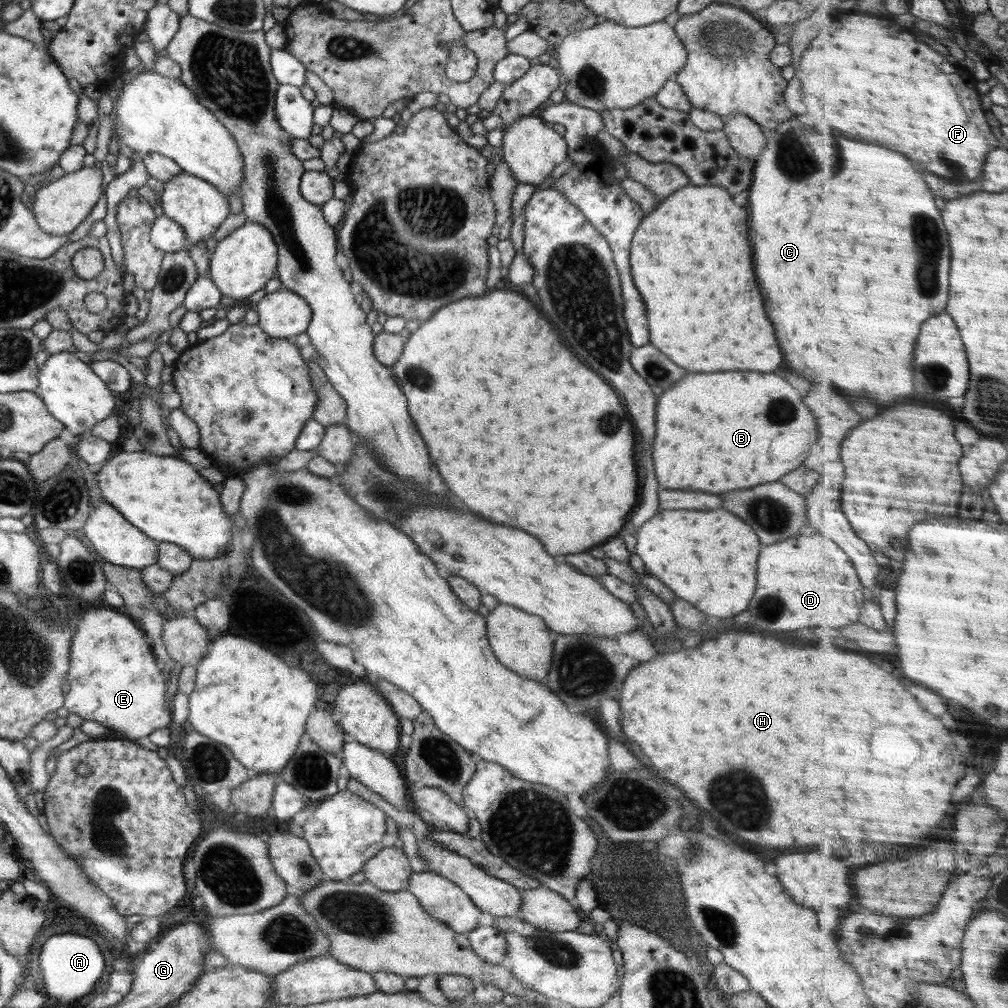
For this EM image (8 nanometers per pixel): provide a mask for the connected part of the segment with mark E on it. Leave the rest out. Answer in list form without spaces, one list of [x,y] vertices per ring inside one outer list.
[[[94,607],[84,612],[72,637],[69,660],[70,669],[65,678],[70,691],[65,696],[64,708],[70,713],[81,716],[84,721],[96,720],[109,730],[118,730],[132,742],[138,742],[153,730],[174,727],[171,711],[164,700],[168,674],[160,668],[148,636],[140,627],[136,627],[130,616],[118,613],[115,608]]]

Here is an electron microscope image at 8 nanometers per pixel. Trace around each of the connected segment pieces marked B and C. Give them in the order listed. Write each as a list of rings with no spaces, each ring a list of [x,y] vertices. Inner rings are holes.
[[[754,372],[686,374],[680,382],[676,382],[674,388],[664,390],[656,404],[656,440],[652,446],[652,460],[656,478],[664,488],[700,488],[702,492],[710,494],[724,494],[730,490],[752,488],[752,484],[756,486],[780,480],[800,464],[806,464],[804,460],[807,460],[806,456],[816,442],[815,416],[804,406],[798,390],[794,390],[784,378]]]
[[[795,115],[781,122],[774,131],[768,133],[766,146],[754,163],[753,180],[749,186],[750,238],[752,238],[752,250],[754,250],[754,266],[758,266],[756,278],[760,280],[758,286],[762,290],[764,308],[776,330],[776,338],[784,354],[786,366],[802,374],[804,378],[808,378],[812,384],[832,382],[844,392],[856,396],[856,400],[866,398],[866,400],[882,402],[890,406],[906,402],[916,392],[914,362],[916,362],[916,346],[922,334],[922,326],[930,318],[942,314],[950,302],[952,246],[950,246],[948,228],[942,218],[942,210],[938,208],[938,202],[936,202],[937,194],[932,192],[922,172],[912,164],[912,160],[906,154],[900,154],[886,146],[866,144],[866,142],[846,138],[836,128],[818,130],[812,122],[806,122],[802,115]],[[818,150],[824,150],[824,152],[832,150],[836,154],[818,156]]]

